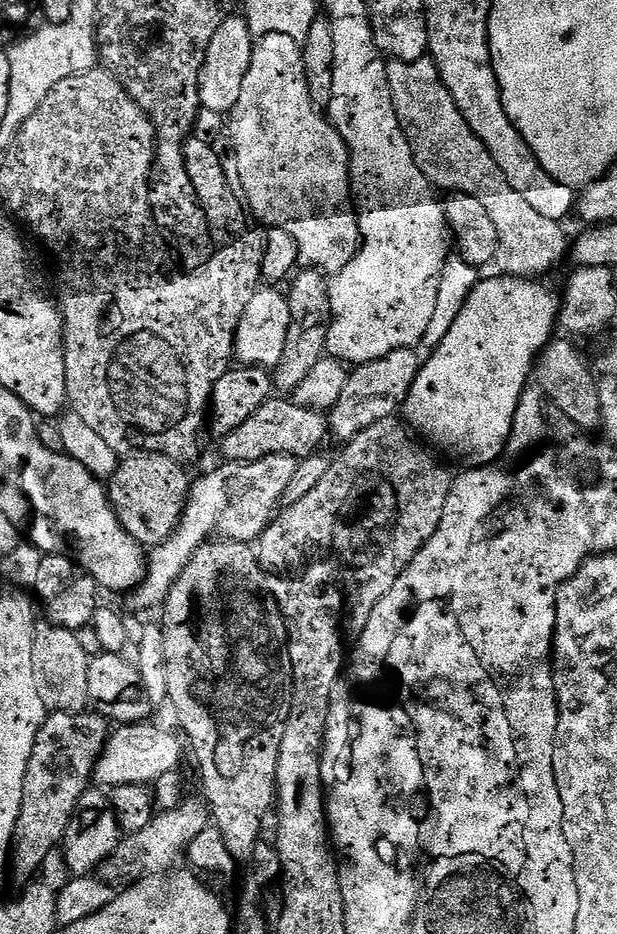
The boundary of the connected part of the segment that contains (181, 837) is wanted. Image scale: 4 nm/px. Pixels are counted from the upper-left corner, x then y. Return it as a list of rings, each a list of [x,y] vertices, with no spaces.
[[[185,799],[176,808],[161,811],[153,815],[152,821],[144,830],[121,839],[116,849],[108,855],[98,869],[99,879],[106,884],[119,885],[119,880],[137,881],[146,876],[155,876],[171,869],[176,859],[181,859],[182,853],[192,840],[196,839],[202,830],[210,826],[209,807],[203,799]]]

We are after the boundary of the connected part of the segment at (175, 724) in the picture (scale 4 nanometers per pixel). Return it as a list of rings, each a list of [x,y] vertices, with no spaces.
[[[168,700],[163,703],[156,710],[158,724],[136,722],[133,727],[122,726],[111,733],[93,772],[93,781],[97,785],[112,790],[117,786],[146,786],[165,776],[173,775],[178,770],[182,760],[182,748],[184,750],[181,738],[182,722],[172,702]]]

